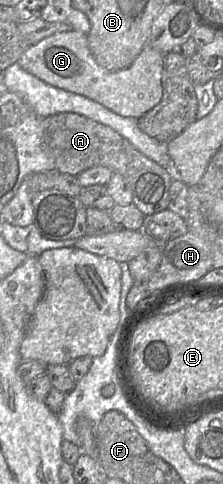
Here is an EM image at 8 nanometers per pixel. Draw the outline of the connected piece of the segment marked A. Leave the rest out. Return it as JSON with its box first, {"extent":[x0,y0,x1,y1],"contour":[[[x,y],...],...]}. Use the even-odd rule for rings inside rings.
{"extent":[44,113,175,216],"contour":[[[60,113],[44,118],[46,129],[47,151],[55,161],[56,171],[62,174],[76,176],[80,172],[96,166],[104,166],[114,173],[121,174],[129,184],[134,204],[145,216],[161,212],[168,208],[170,185],[175,177],[170,170],[160,166],[137,150],[126,138],[110,127],[95,122],[75,113]]]}

